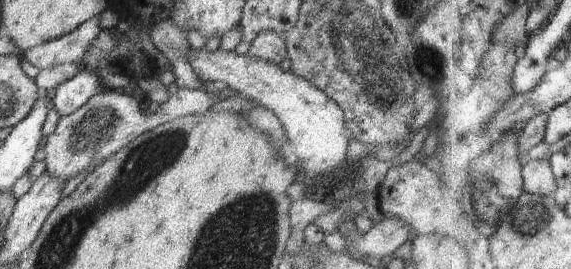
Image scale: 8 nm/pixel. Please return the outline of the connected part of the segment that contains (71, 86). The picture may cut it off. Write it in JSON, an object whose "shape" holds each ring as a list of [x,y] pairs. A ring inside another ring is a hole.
{"shape":[[[81,66],[80,71],[69,81],[54,89],[52,101],[59,115],[71,115],[104,90],[103,82],[97,72]]]}

